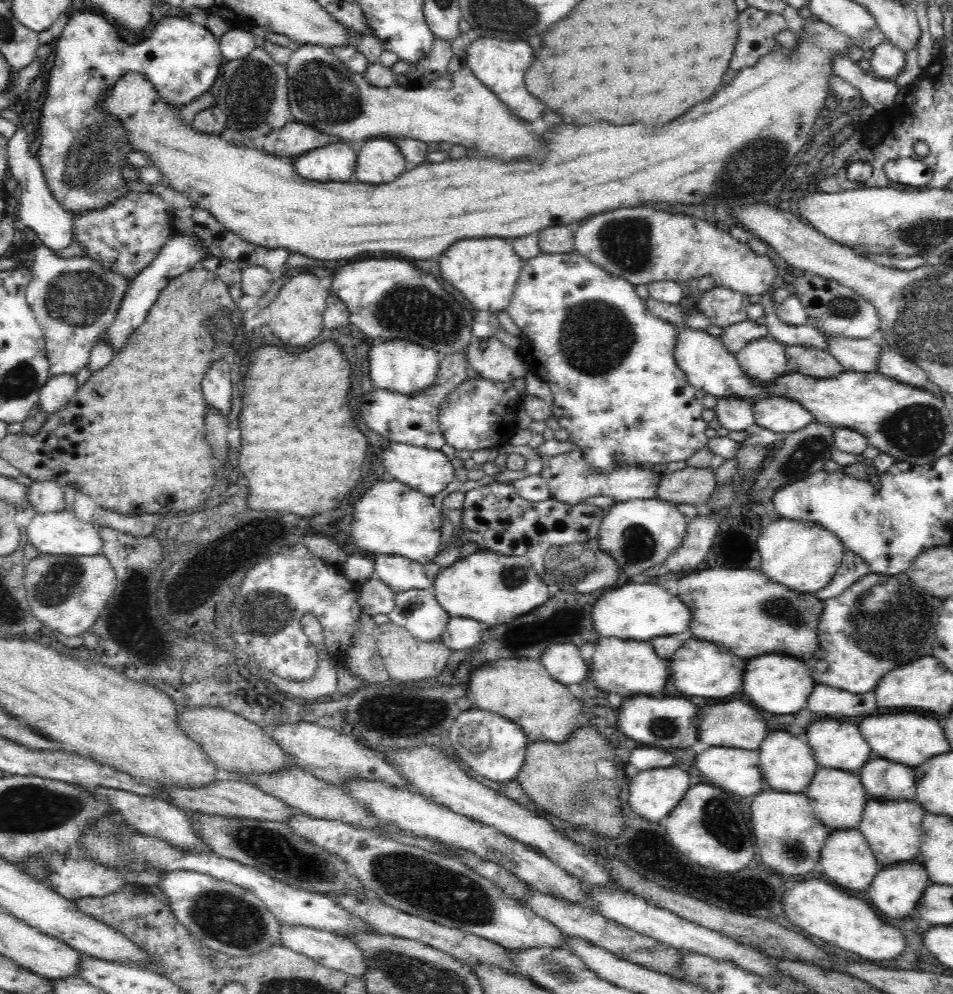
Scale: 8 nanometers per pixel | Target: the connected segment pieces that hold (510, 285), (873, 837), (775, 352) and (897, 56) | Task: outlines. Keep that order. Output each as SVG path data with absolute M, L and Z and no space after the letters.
M484 238L484 240L460 240L452 244L440 256L440 274L442 280L454 286L477 312L488 310L492 315L507 310L510 304L518 272L523 261L512 249L510 240Z
M868 797L858 828L866 837L880 867L894 864L894 862L906 862L919 855L922 838L921 822L925 813L916 800L878 801Z
M768 335L748 342L735 357L745 375L758 382L772 382L787 372L785 345Z
M885 41L873 51L869 62L872 72L878 76L878 79L894 79L904 70L905 53L900 48Z

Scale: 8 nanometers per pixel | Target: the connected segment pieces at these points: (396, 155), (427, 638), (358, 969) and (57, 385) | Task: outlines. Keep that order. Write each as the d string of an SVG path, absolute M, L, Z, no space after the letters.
M368 139L356 146L354 181L386 184L406 171L406 161L396 144L386 139Z
M432 586L395 593L395 607L388 616L394 624L406 628L414 639L428 643L441 641L442 629L450 620L436 600Z
M278 921L278 942L280 945L316 961L317 964L329 970L347 972L351 976L360 978L365 976L364 955L360 953L360 949L350 939L346 939L340 934L318 930L317 928L308 928L307 926L288 926Z
M54 374L40 388L39 405L49 416L64 408L72 399L78 388L76 374Z

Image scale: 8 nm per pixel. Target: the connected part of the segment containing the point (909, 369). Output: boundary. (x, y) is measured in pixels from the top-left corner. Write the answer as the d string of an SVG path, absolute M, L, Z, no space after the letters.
M883 345L878 368L880 373L899 383L927 391L926 385L930 381L927 372L888 346Z

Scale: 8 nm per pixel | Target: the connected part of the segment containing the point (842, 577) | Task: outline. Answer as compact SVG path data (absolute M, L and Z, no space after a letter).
M850 550L845 551L842 563L837 568L832 580L824 588L814 592L814 597L825 601L835 596L840 596L844 590L850 588L851 584L854 584L854 581L860 580L860 578L870 572L868 563L862 557L850 552Z

